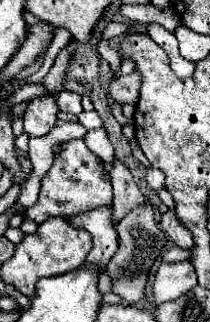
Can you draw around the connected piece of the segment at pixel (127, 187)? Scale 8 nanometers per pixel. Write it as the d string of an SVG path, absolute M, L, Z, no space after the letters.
M114 160L114 168L110 170L110 178L112 178L112 186L114 186L112 224L116 226L132 208L136 208L138 204L146 204L148 198L140 192L130 170L122 162Z

